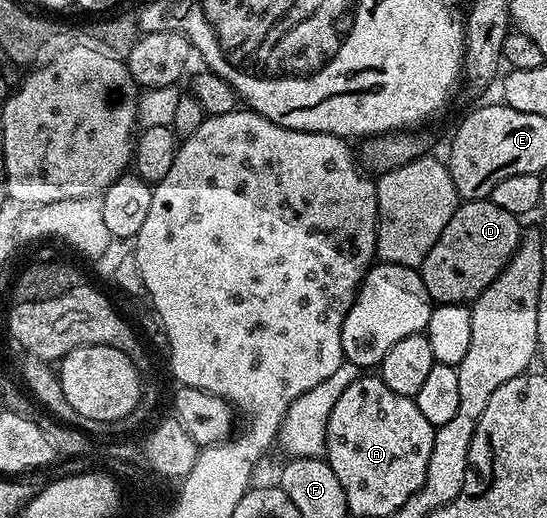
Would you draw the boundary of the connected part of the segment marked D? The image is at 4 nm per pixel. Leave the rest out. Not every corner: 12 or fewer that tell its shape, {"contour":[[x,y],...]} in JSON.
{"contour":[[459,202],[420,268],[431,300],[473,304],[518,248],[519,216]]}

